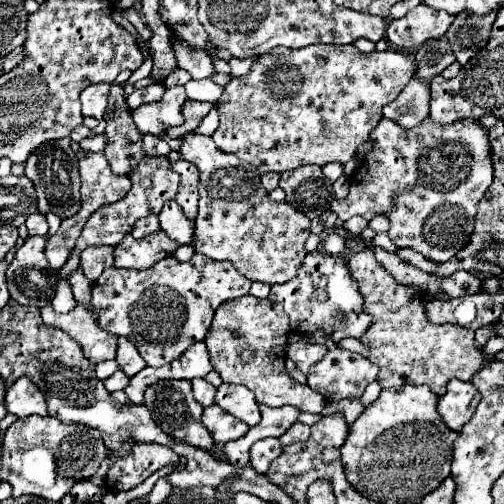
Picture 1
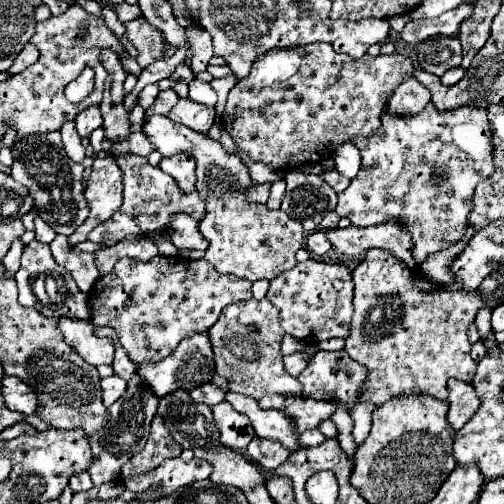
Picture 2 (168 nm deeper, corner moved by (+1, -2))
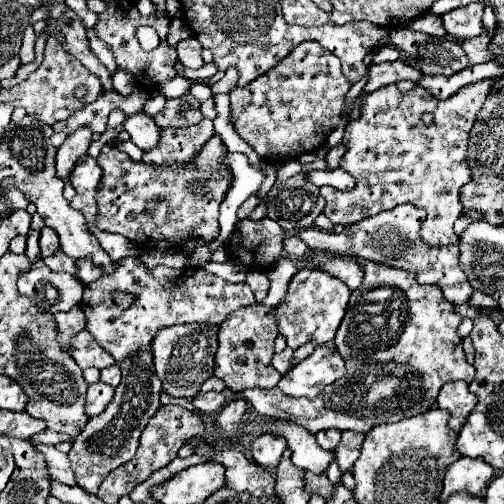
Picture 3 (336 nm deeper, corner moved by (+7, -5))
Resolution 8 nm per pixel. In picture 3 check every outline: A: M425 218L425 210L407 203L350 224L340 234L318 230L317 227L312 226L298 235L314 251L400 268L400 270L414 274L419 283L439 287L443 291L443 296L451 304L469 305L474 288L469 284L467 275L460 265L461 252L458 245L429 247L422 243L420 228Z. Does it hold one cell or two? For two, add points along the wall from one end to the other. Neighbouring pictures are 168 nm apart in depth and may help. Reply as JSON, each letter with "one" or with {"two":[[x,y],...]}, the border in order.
{"A":"one"}

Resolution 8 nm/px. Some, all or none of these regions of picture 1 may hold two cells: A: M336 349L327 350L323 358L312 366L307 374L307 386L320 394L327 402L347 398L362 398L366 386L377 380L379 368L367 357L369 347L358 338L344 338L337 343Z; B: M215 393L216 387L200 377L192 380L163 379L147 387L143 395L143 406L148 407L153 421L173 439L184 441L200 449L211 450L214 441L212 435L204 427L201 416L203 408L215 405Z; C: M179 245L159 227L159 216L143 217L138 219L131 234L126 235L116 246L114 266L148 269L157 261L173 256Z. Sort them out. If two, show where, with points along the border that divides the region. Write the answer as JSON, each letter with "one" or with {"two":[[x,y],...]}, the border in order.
{"A":{"two":[[338,347],[357,352],[366,358]]},"B":{"two":[[191,380],[192,396],[202,408]]},"C":{"two":[[160,229],[141,238],[135,238],[130,235]]}}

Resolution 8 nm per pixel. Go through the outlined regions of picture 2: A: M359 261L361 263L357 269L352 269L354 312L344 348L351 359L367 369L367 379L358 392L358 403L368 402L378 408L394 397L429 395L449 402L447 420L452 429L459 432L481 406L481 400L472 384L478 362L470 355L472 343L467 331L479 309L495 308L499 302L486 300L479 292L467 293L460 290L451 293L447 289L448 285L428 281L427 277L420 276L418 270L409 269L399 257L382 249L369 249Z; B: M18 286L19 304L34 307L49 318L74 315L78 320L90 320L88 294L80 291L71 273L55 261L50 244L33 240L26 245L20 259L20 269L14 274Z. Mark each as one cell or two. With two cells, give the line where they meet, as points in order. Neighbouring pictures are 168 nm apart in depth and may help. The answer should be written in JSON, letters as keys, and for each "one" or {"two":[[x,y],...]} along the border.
{"A":{"two":[[471,383],[452,377],[446,383],[448,391],[446,400]]},"B":"one"}

